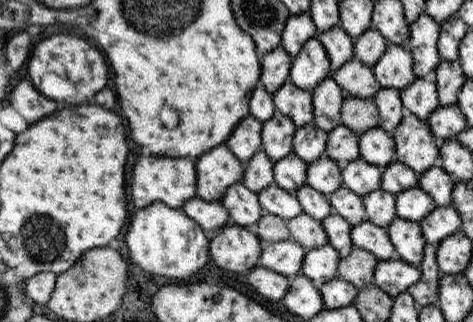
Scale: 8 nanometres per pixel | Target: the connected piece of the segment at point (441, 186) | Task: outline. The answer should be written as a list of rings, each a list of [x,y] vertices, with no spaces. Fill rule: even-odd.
[[[430,166],[426,172],[420,172],[418,187],[430,196],[436,207],[451,204],[450,194],[452,194],[454,182],[450,180],[450,176],[444,169]]]

